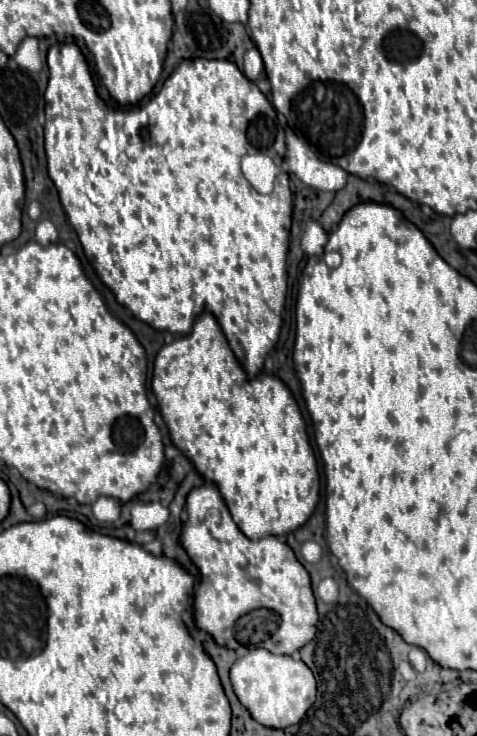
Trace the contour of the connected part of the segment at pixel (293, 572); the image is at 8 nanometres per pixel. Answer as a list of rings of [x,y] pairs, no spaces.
[[[202,484],[194,488],[188,494],[186,510],[188,522],[184,524],[180,540],[202,574],[202,580],[196,586],[194,594],[194,620],[198,628],[212,634],[218,644],[226,644],[240,654],[244,654],[246,648],[268,648],[274,654],[294,654],[296,650],[306,646],[316,634],[318,610],[310,574],[300,564],[292,548],[278,536],[264,536],[260,540],[246,538],[234,524],[216,484]]]

